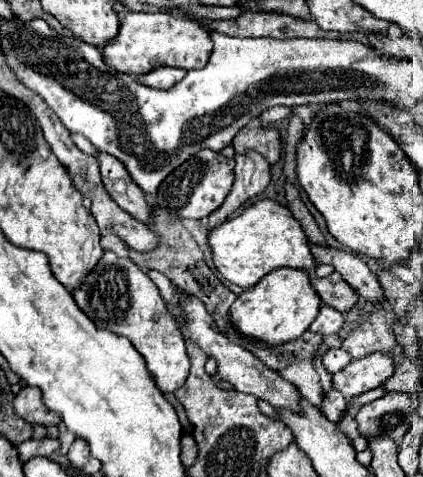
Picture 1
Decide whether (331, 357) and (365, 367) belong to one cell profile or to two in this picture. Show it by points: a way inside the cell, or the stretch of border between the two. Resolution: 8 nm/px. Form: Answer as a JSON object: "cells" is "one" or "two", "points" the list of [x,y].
{"cells":"two","points":[[333,375],[339,372],[339,370],[345,368],[345,366],[347,366],[347,364],[349,364],[349,362],[351,362],[352,359]]}

